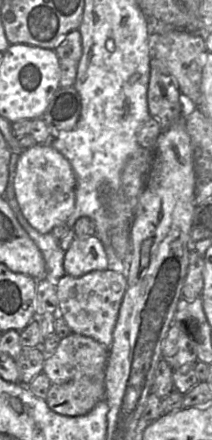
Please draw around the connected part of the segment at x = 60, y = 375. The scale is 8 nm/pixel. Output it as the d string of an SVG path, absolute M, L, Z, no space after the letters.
M71 333L61 339L55 353L45 359L42 373L49 377L53 385L64 384L84 377L91 378L100 373L103 374L105 381L109 348L91 337Z

